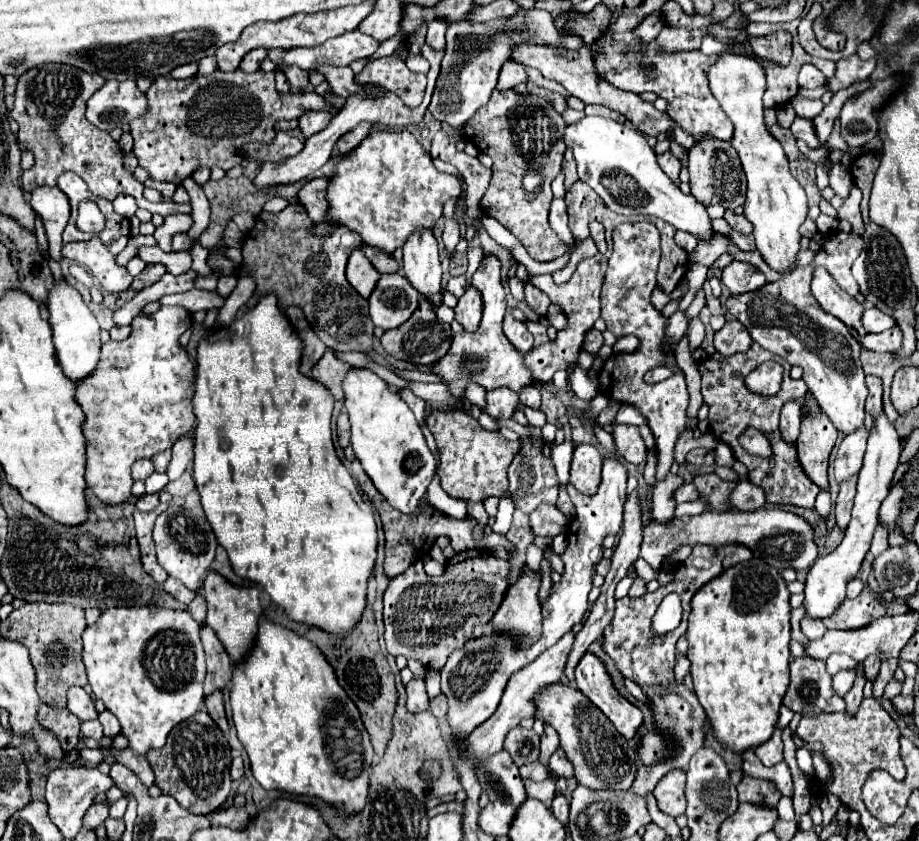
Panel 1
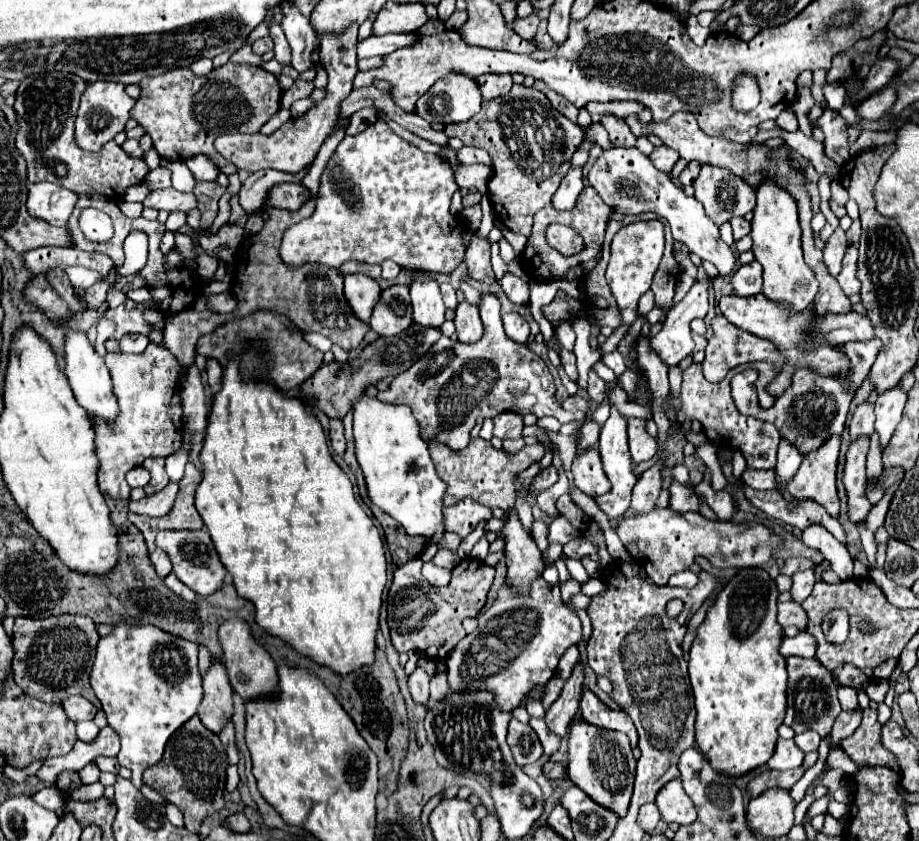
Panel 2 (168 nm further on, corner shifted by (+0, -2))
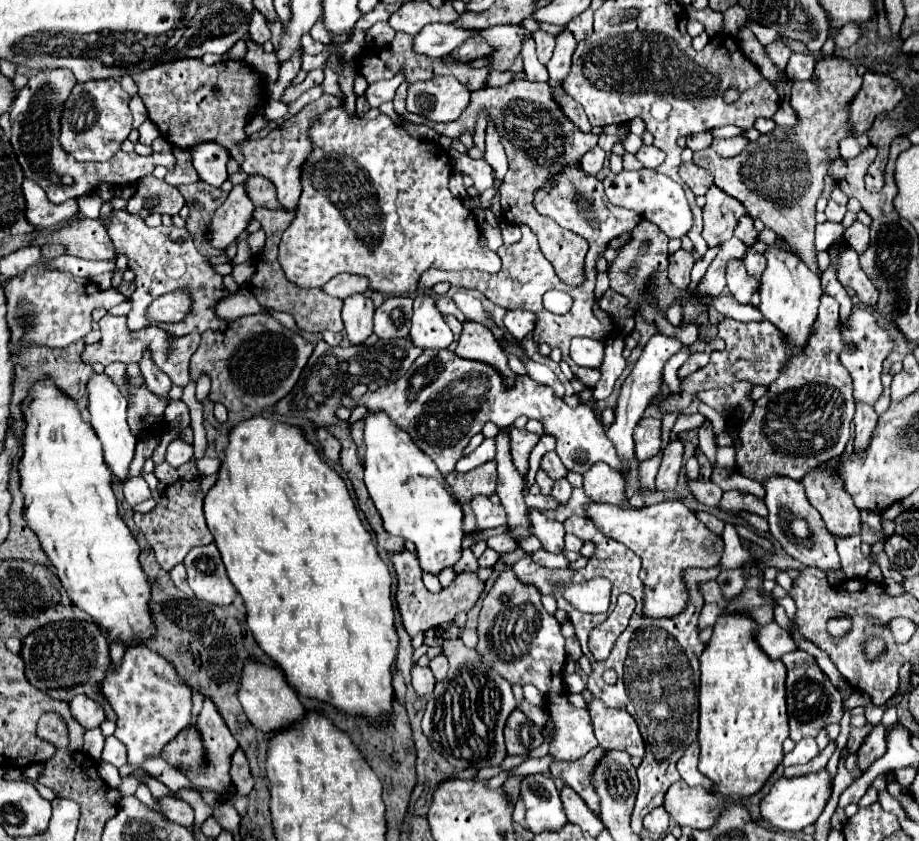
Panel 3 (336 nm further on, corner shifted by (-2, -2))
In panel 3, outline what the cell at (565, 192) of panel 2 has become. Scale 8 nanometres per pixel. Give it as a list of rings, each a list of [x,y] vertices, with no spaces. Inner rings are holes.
[[[595,146],[593,150],[589,150],[585,156],[583,156],[583,162],[581,162],[581,168],[585,174],[597,174],[601,168],[603,168],[603,162],[605,162],[605,150],[601,146]]]

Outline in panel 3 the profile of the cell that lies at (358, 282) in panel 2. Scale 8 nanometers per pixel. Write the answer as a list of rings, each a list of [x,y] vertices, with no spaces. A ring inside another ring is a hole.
[[[353,294],[345,298],[343,306],[343,322],[345,322],[345,336],[351,346],[363,344],[373,334],[373,302],[363,294]]]

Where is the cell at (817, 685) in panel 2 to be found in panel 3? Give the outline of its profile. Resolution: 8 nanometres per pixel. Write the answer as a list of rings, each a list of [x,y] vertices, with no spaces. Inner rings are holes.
[[[793,650],[779,658],[787,668],[787,712],[789,712],[789,726],[791,726],[791,740],[799,742],[809,736],[817,736],[823,726],[833,722],[841,722],[843,706],[841,706],[841,692],[831,684],[827,674],[817,666],[815,658],[803,650]]]

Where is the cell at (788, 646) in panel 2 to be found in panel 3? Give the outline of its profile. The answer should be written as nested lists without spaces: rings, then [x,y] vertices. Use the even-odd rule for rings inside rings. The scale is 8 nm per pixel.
[[[771,622],[767,626],[759,626],[755,630],[755,642],[759,644],[759,648],[773,660],[781,658],[787,652],[793,652],[797,648],[797,644],[793,642],[793,638],[789,636],[787,630],[783,630],[779,624]]]

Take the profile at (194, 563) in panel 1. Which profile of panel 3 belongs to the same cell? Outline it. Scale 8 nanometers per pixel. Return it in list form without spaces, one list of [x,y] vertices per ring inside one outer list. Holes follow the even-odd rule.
[[[215,544],[193,548],[183,564],[187,568],[189,586],[199,600],[217,606],[229,606],[235,600],[237,590],[227,578],[221,554]]]

